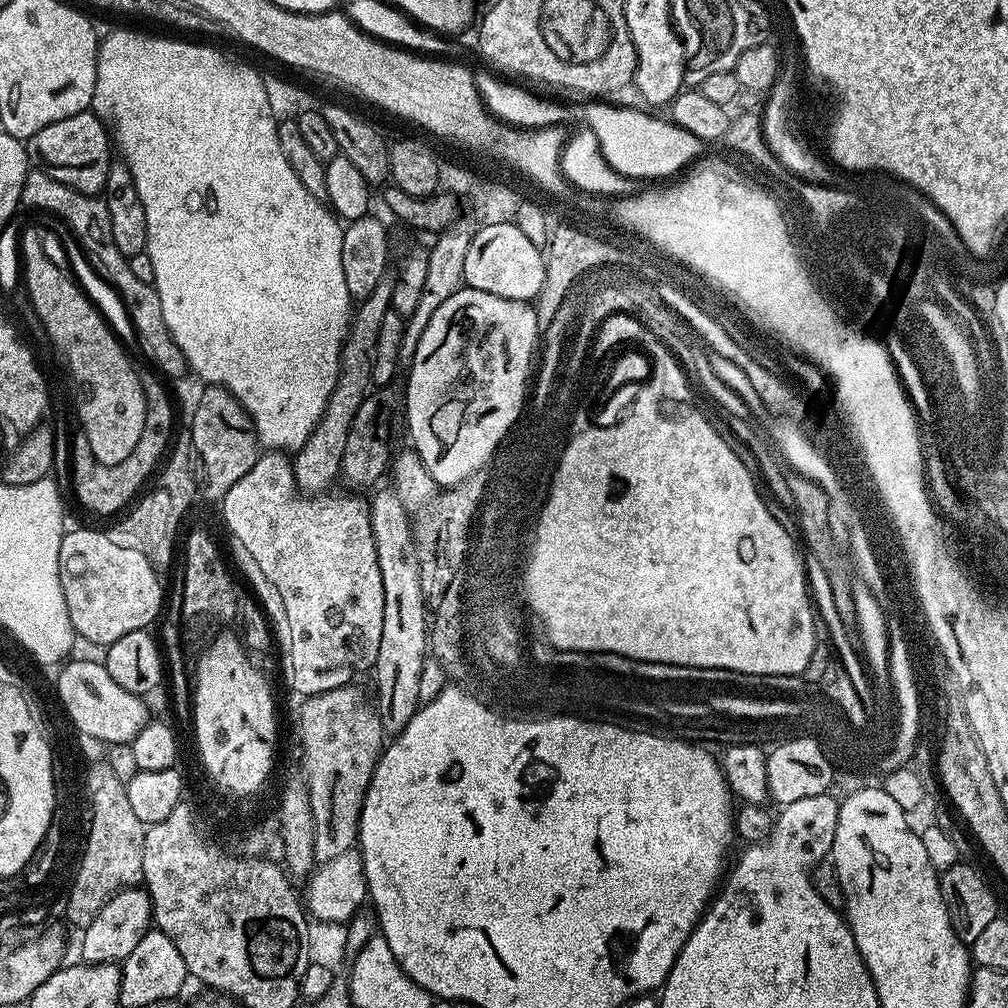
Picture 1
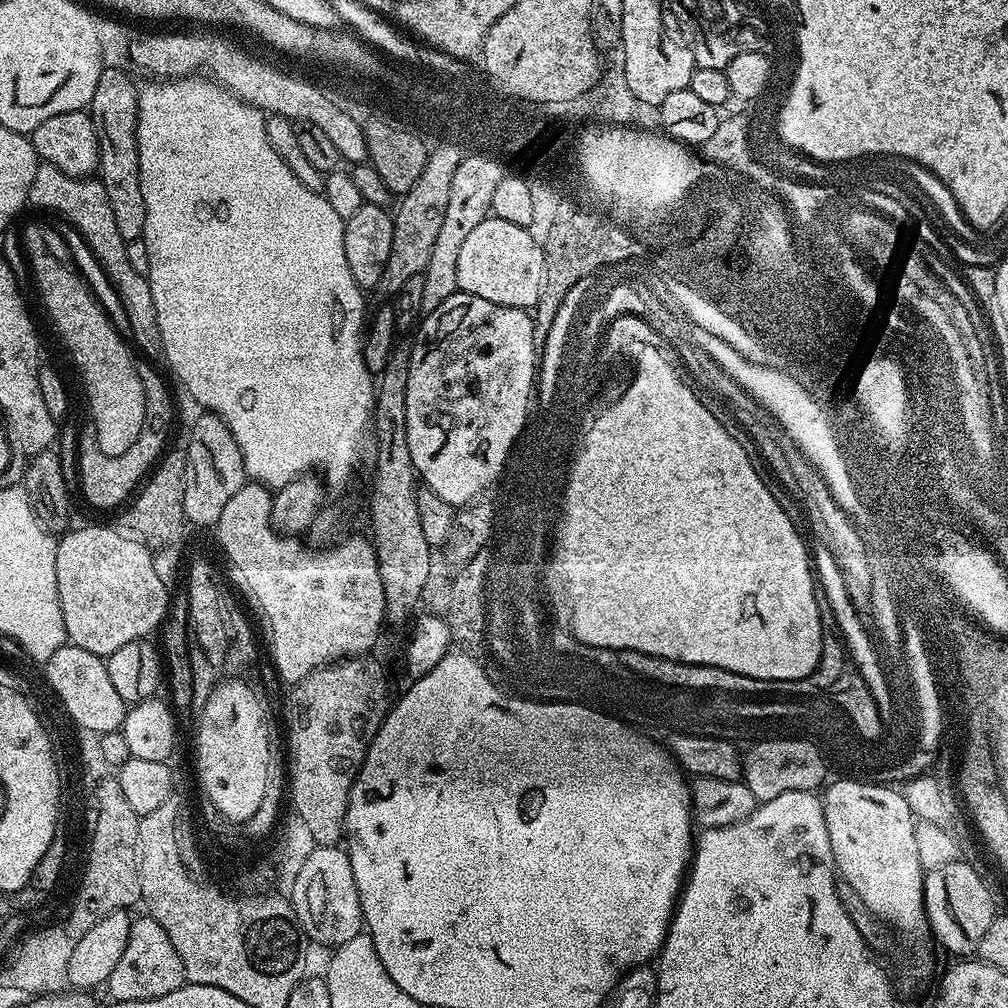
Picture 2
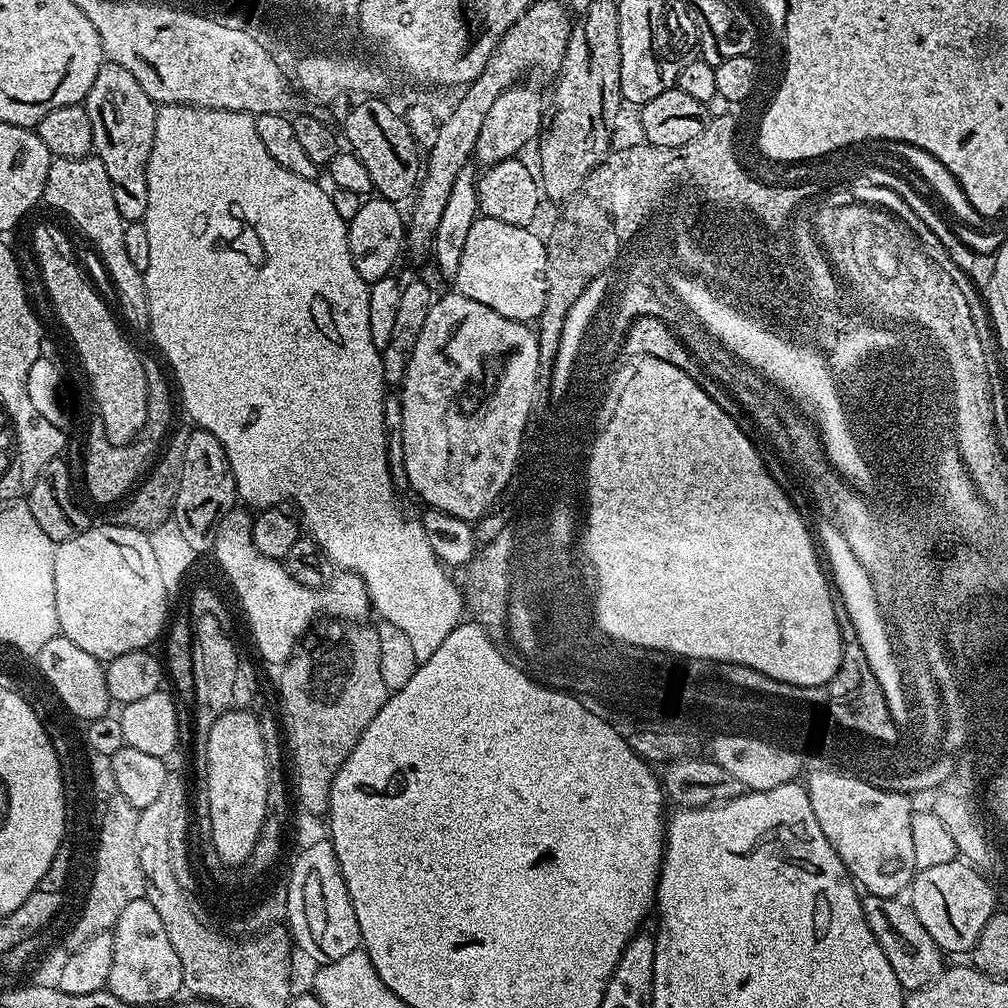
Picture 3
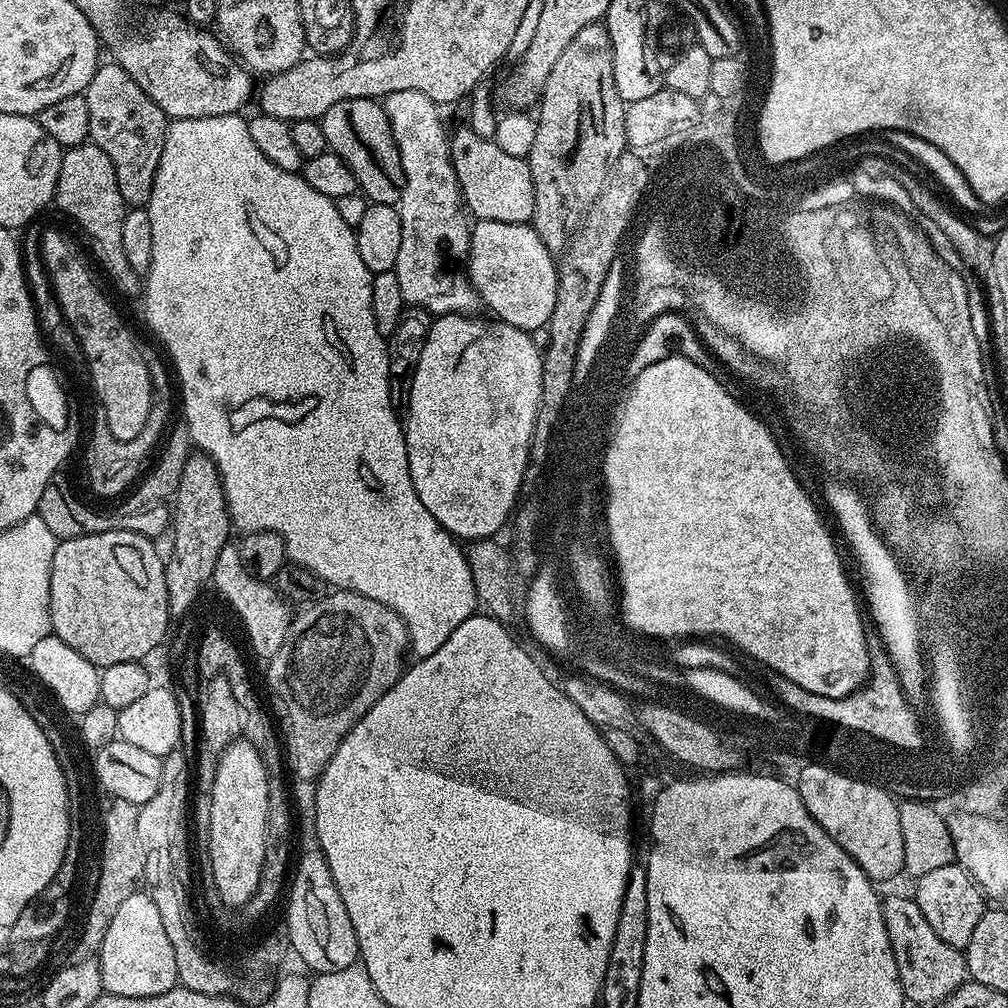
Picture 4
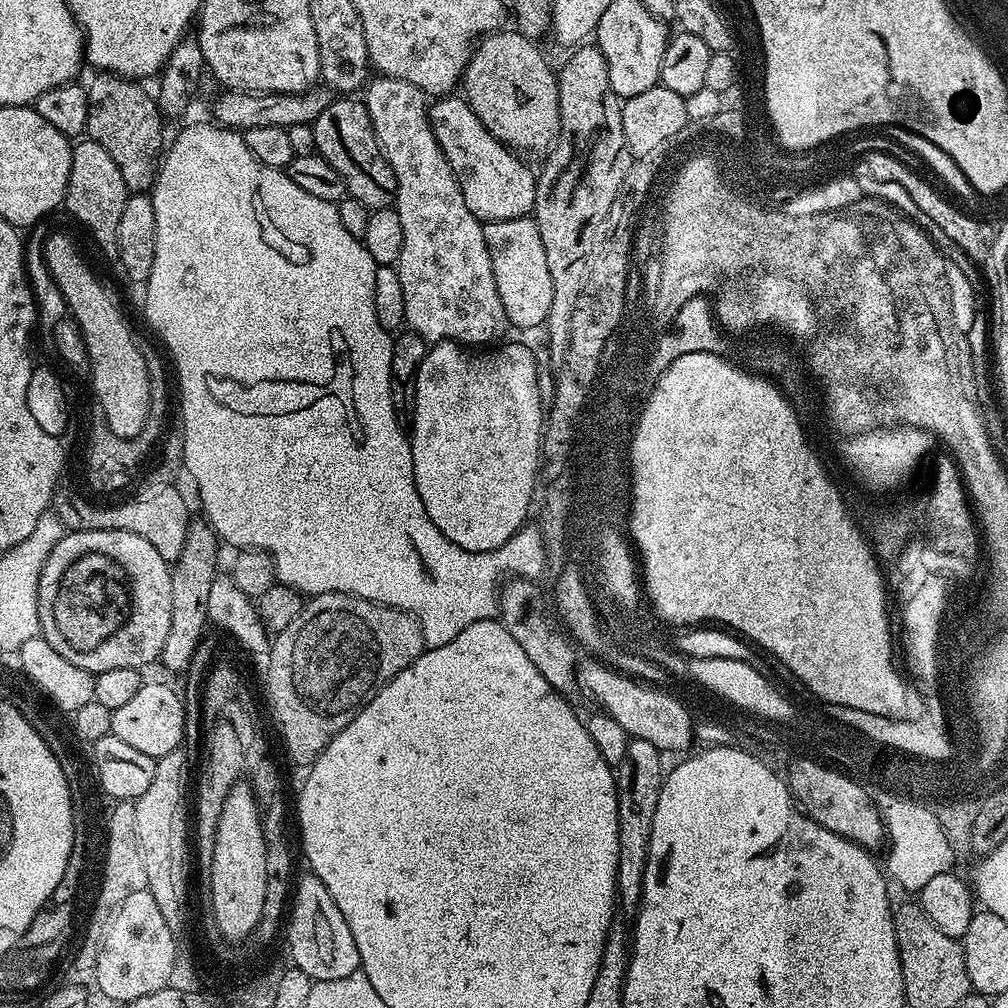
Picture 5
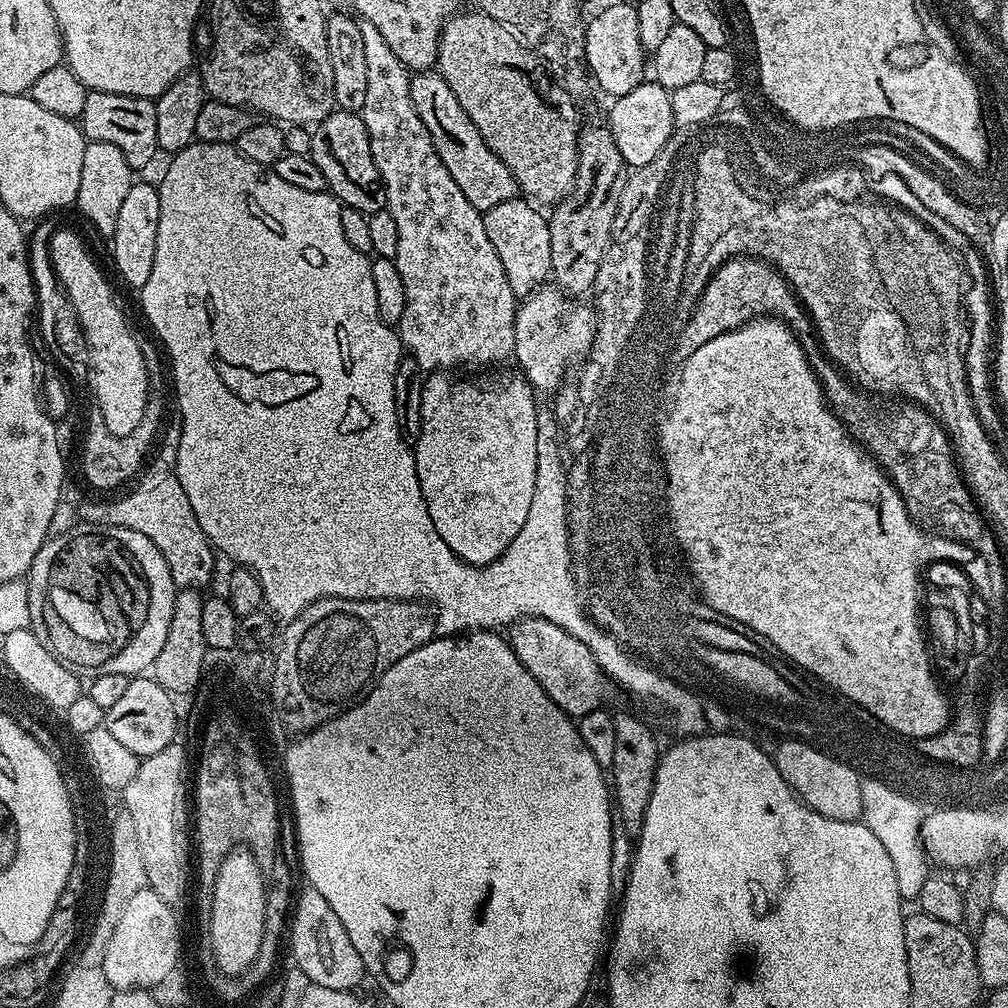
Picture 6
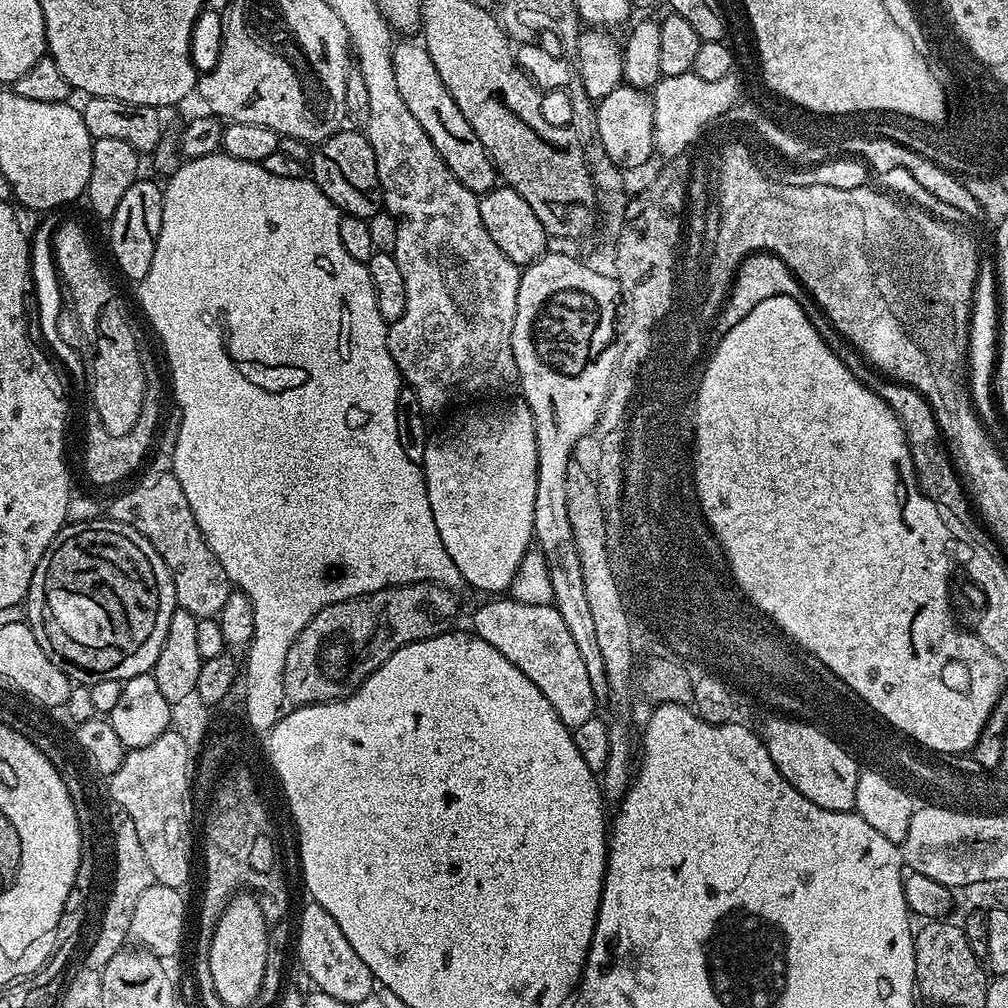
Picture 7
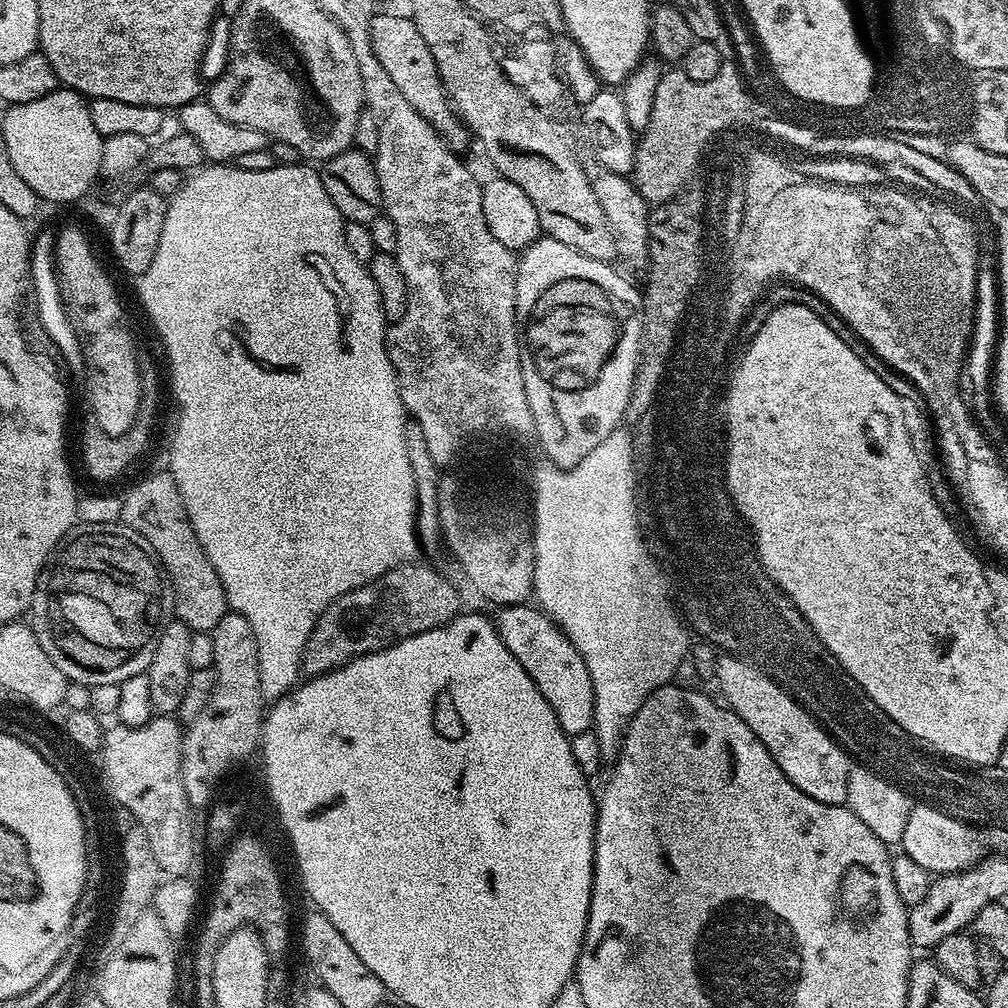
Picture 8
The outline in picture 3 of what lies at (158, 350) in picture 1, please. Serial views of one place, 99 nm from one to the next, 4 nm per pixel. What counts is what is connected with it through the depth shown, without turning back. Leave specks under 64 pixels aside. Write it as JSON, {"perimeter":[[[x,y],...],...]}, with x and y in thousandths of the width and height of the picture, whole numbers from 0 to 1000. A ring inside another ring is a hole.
{"perimeter":[[[94,153],[81,157],[55,156],[50,165],[50,173],[46,173],[43,201],[49,202],[54,209],[61,210],[92,242],[88,243],[107,269],[108,280],[114,290],[113,298],[119,301],[118,313],[122,320],[128,326],[146,326],[147,297],[143,271],[137,268],[137,264],[133,264],[133,260],[129,260],[123,231],[125,219],[121,212],[117,212],[117,204],[113,200],[113,185],[109,185],[105,165],[101,165]]]}

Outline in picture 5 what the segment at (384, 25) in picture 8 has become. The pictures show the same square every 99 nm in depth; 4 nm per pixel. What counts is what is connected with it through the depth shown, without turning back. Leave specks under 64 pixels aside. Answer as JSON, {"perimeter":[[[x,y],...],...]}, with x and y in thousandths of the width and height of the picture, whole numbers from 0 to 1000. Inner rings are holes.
{"perimeter":[[[445,93],[430,98],[425,103],[425,120],[470,216],[489,222],[518,216],[529,209],[533,172],[527,171],[509,148],[490,137],[490,133],[474,121],[474,113],[470,113],[459,94]]]}

